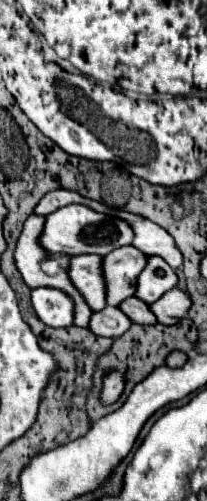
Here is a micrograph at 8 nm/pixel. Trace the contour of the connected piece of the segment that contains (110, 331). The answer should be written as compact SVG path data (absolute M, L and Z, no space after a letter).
M104 307L102 311L92 313L88 329L94 335L102 335L102 337L116 337L122 335L124 331L128 331L128 327L132 325L132 321L118 309L118 307Z

